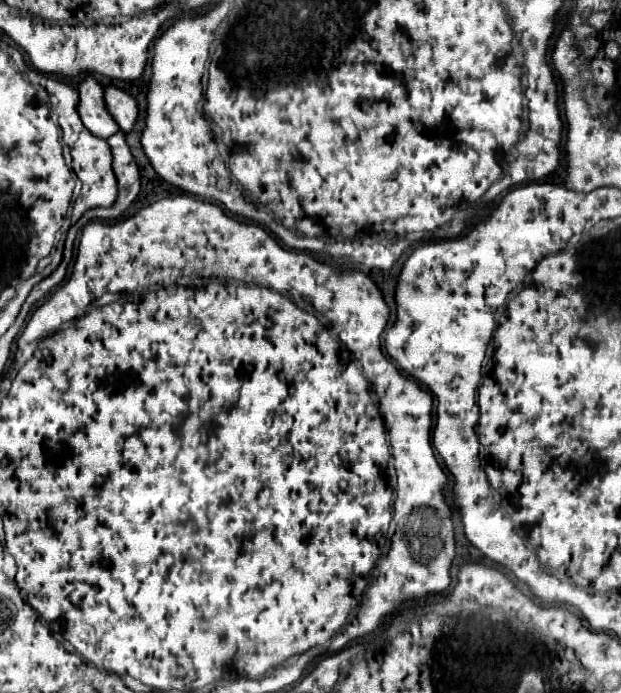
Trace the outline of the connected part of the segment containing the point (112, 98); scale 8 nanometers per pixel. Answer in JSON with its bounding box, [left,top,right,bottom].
[105,86,139,132]

